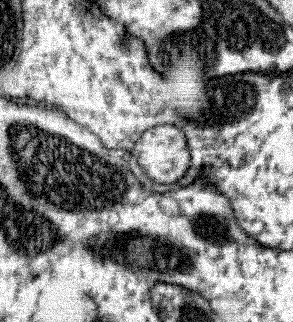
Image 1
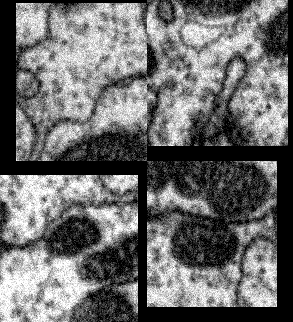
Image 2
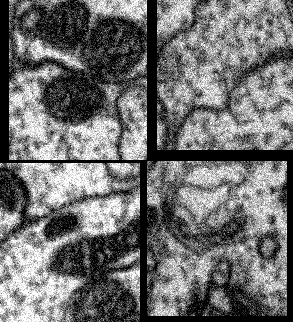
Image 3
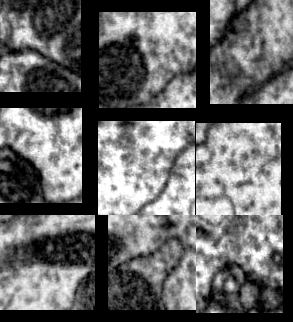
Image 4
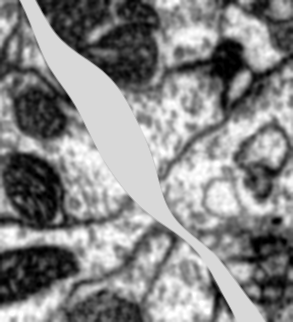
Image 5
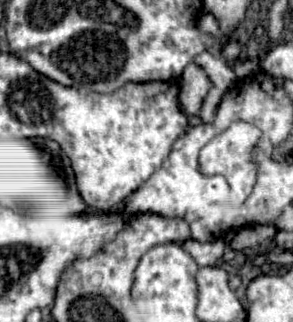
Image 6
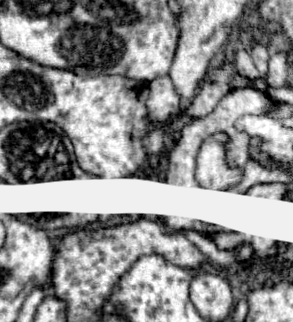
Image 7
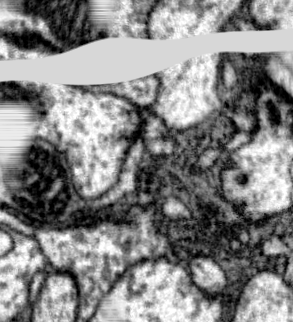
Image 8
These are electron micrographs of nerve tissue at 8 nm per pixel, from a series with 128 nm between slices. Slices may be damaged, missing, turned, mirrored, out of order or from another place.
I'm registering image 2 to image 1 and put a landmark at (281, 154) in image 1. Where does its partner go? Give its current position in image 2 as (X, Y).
(158, 296)

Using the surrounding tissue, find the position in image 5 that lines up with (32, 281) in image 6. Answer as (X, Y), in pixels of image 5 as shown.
(34, 289)

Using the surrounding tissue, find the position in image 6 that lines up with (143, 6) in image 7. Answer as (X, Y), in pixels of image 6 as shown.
(139, 11)

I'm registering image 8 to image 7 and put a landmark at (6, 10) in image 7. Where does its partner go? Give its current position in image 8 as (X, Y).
(3, 3)

